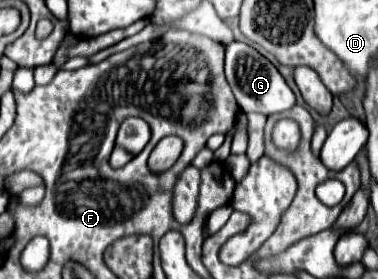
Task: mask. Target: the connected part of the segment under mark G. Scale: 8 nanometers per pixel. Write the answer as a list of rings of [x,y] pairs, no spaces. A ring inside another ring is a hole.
[[[233,41],[225,47],[225,75],[241,111],[245,113],[251,113],[251,111],[263,113],[263,115],[283,113],[283,111],[289,111],[295,103],[295,95],[285,83],[283,75],[277,71],[277,67],[269,59],[265,59],[259,51],[255,51],[245,43]]]

